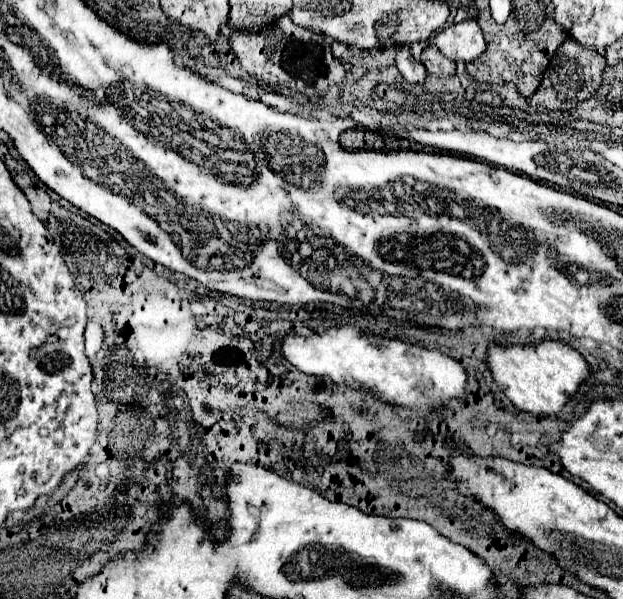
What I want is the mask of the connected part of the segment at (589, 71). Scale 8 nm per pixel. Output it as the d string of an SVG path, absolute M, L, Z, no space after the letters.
M567 38L563 42L563 46L555 52L551 64L547 66L545 70L545 76L543 76L543 82L541 82L541 88L529 98L529 104L531 106L549 106L555 110L555 102L557 100L557 94L563 90L563 92L573 92L573 104L581 104L583 100L589 100L601 86L601 74L605 70L605 58L599 54L599 52L591 52L587 48L579 48L579 44L575 44L575 40Z

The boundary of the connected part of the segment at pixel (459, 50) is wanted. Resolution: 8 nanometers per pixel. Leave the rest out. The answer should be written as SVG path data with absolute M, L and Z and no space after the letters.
M461 22L461 24L451 24L443 32L435 36L437 48L453 62L473 62L481 56L485 50L485 40L483 32L477 22Z

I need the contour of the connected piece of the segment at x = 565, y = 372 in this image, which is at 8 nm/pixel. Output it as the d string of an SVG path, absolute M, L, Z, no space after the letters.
M539 342L529 346L491 346L489 370L505 392L505 396L523 412L535 416L555 416L579 392L583 382L591 376L589 362L569 344Z

